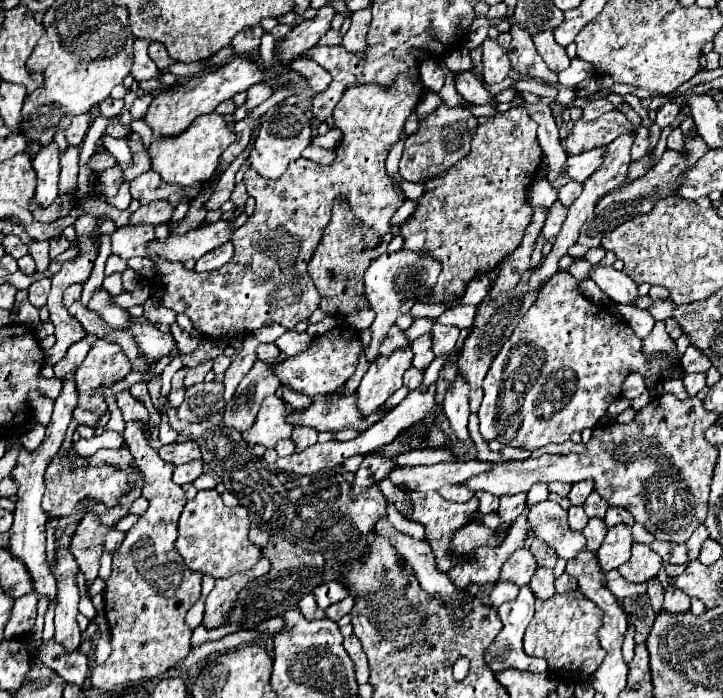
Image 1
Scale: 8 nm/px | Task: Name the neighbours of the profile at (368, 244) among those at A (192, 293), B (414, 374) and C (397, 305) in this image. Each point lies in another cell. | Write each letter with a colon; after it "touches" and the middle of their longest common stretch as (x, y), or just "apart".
A: touches (322, 235)
B: apart
C: touches (367, 268)

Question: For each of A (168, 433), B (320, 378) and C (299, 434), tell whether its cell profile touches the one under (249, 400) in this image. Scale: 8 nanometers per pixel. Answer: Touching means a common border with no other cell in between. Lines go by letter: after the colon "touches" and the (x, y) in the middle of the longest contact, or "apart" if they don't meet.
A: apart
B: touches (276, 374)
C: apart

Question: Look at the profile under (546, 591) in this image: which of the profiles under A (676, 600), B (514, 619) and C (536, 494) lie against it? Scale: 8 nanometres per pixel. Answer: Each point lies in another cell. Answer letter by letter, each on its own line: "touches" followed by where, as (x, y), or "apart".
A: apart
B: touches (532, 591)
C: apart

